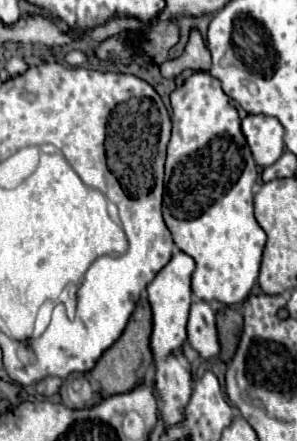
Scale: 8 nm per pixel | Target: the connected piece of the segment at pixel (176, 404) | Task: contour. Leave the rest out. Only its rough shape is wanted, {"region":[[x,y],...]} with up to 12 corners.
{"region":[[176,251],[148,285],[164,425],[192,393],[184,357],[194,259]]}

